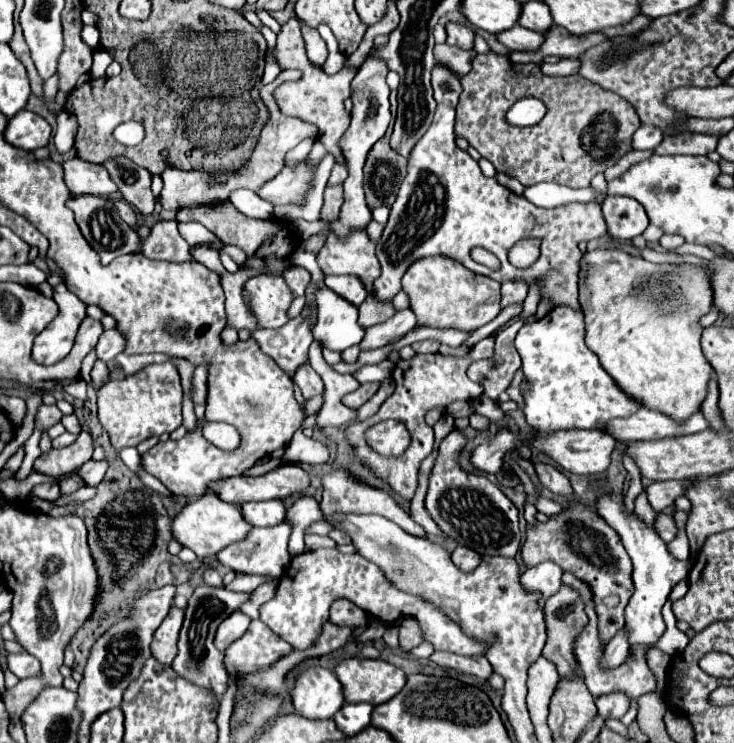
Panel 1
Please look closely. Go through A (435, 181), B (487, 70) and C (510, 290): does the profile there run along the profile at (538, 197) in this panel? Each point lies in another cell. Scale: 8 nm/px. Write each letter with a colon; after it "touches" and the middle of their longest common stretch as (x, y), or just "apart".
A: touches (556, 206)
B: touches (559, 184)
C: apart

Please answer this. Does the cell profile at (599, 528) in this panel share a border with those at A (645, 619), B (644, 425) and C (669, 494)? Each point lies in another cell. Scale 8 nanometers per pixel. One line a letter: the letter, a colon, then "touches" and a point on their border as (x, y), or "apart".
A: touches (629, 558)
B: apart
C: apart

